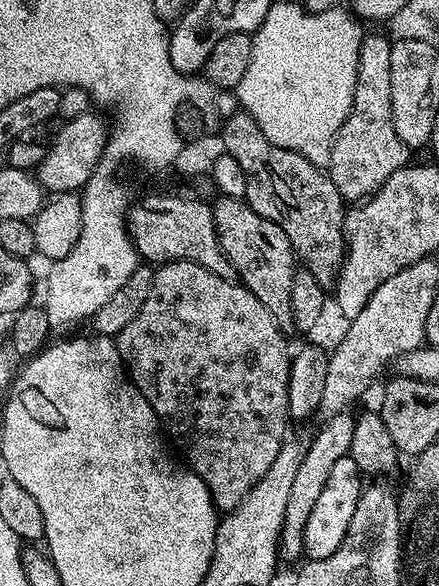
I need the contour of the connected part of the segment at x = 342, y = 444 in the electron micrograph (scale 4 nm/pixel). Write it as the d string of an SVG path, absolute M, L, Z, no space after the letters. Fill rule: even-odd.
M350 411L338 412L322 421L319 433L310 437L305 458L301 458L301 466L293 478L293 487L289 490L289 502L285 505L285 520L279 534L279 554L285 561L300 559L303 556L303 539L305 538L305 522L313 510L313 502L317 502L321 494L321 486L325 486L325 478L329 478L329 470L337 462L337 458L348 455L353 442L355 416Z

